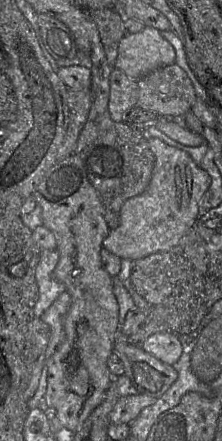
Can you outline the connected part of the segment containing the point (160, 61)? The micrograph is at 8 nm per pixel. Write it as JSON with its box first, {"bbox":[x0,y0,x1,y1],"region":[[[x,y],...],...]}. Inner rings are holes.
{"bbox":[115,26,175,80],"region":[[[145,26],[137,33],[125,34],[118,46],[115,68],[139,80],[155,69],[175,63],[175,50],[161,32]]]}

